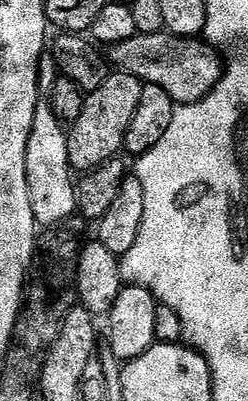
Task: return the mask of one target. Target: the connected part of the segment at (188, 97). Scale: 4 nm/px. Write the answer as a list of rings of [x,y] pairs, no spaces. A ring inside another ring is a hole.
[[[161,33],[156,35],[136,34],[129,40],[113,46],[110,51],[113,68],[126,72],[141,80],[143,84],[158,85],[166,89],[173,103],[197,103],[202,101],[218,85],[224,73],[221,56],[199,38],[181,39],[178,35]]]

